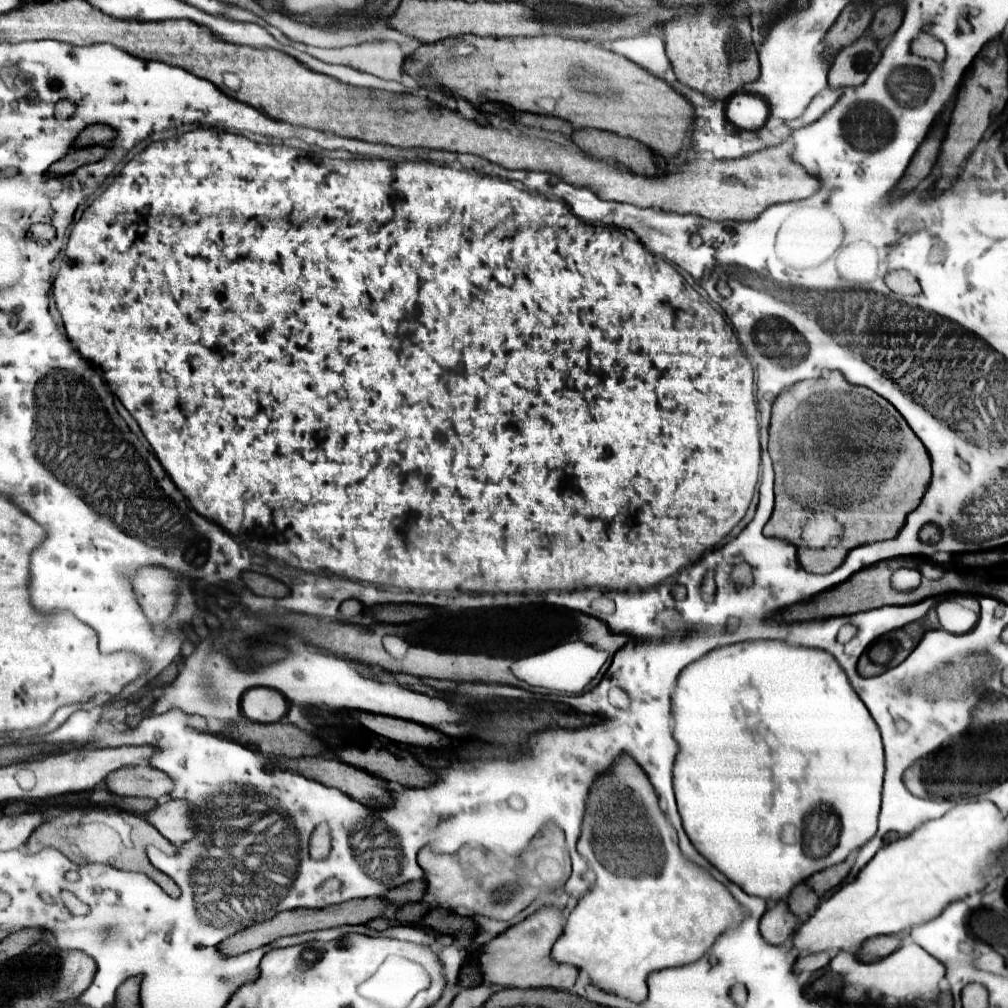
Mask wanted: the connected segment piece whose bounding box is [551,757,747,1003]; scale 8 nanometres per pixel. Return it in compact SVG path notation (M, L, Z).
M625 757L609 777L601 777L601 781L593 785L577 851L589 861L597 881L567 917L565 929L551 949L551 959L587 973L591 985L601 991L643 1003L647 999L645 979L651 971L679 967L701 959L721 933L739 925L747 915L747 909L735 901L725 885L681 855L677 833L669 827L667 817L659 809L653 785L649 785L645 773L641 773L629 757Z

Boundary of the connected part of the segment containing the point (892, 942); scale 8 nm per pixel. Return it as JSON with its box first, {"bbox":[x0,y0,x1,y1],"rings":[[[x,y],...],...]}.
{"bbox":[857,935,901,961],"rings":[[[891,935],[891,937],[873,937],[867,943],[863,943],[863,947],[857,951],[857,955],[863,961],[873,961],[873,959],[881,959],[881,957],[893,953],[899,945],[901,945],[901,939],[897,935]]]}

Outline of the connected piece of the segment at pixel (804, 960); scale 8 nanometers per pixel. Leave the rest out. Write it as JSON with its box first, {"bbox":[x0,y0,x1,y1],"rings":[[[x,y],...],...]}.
{"bbox":[793,953,831,973],"rings":[[[815,953],[815,955],[803,955],[797,957],[793,971],[795,973],[815,973],[819,969],[823,969],[831,959],[831,953]]]}

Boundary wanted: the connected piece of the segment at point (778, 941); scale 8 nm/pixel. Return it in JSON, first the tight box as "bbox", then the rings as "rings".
{"bbox":[759,901,799,945],"rings":[[[779,901],[773,909],[767,909],[765,915],[761,917],[761,925],[759,931],[763,935],[763,939],[771,945],[783,945],[787,943],[795,931],[795,927],[799,925],[797,917],[793,913],[789,913],[787,903]]]}

